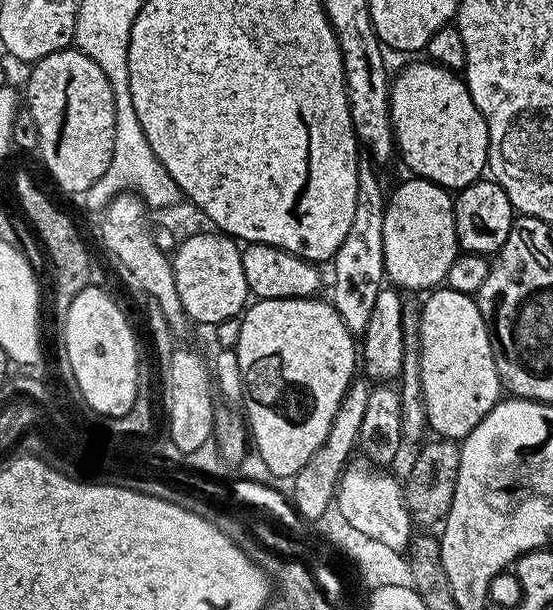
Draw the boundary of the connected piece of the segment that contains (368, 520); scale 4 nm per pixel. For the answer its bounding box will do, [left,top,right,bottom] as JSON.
[335,460,413,554]

